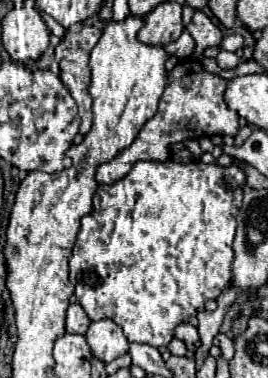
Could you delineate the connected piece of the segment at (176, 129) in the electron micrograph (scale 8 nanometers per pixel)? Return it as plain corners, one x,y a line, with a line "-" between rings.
186,57
176,63
176,67
168,73
166,89
160,97
158,111
152,119
136,135
134,143
128,149
122,149
112,161
102,163
96,169
98,183
116,183
122,179
136,161
168,161
170,147
184,139
200,139
212,135
230,135
236,137
240,131
238,113
224,105
224,89
228,87
228,79
208,73
196,57

